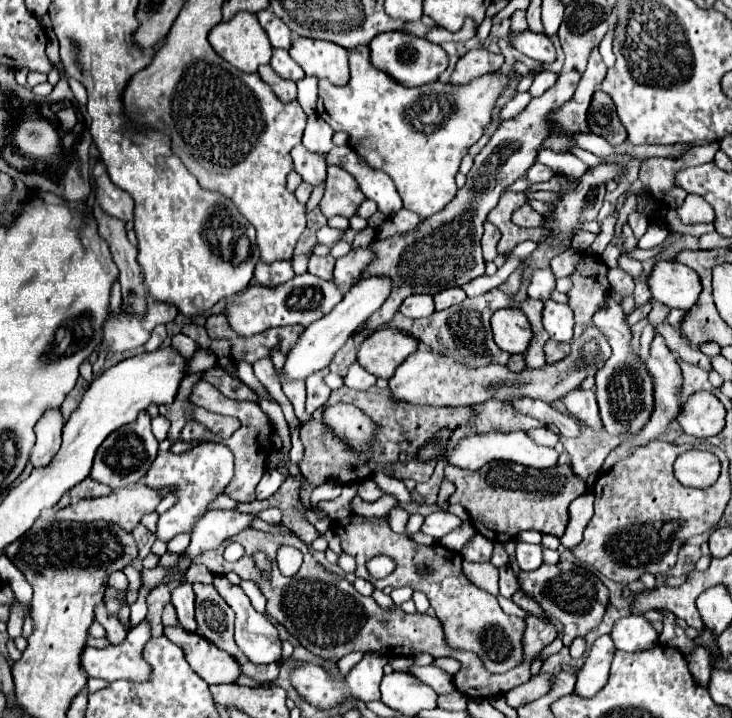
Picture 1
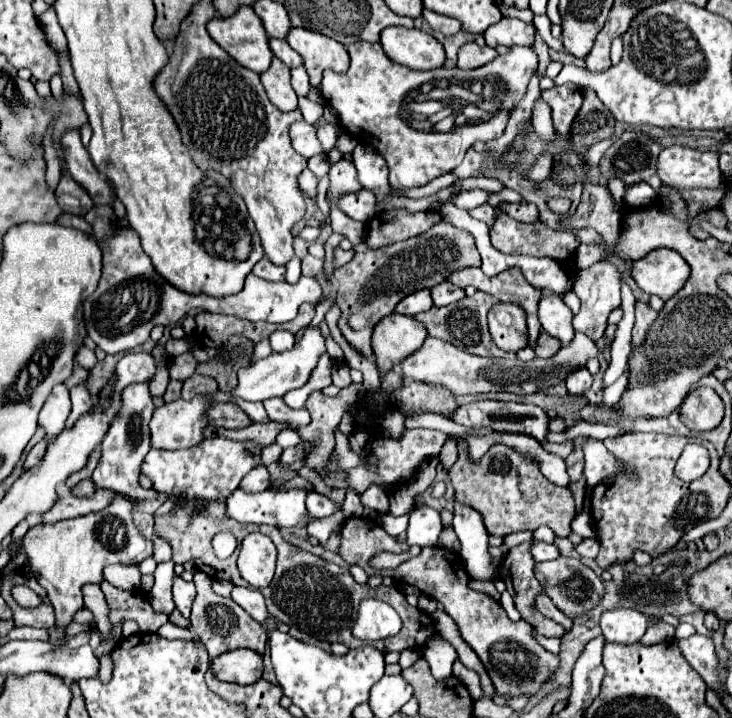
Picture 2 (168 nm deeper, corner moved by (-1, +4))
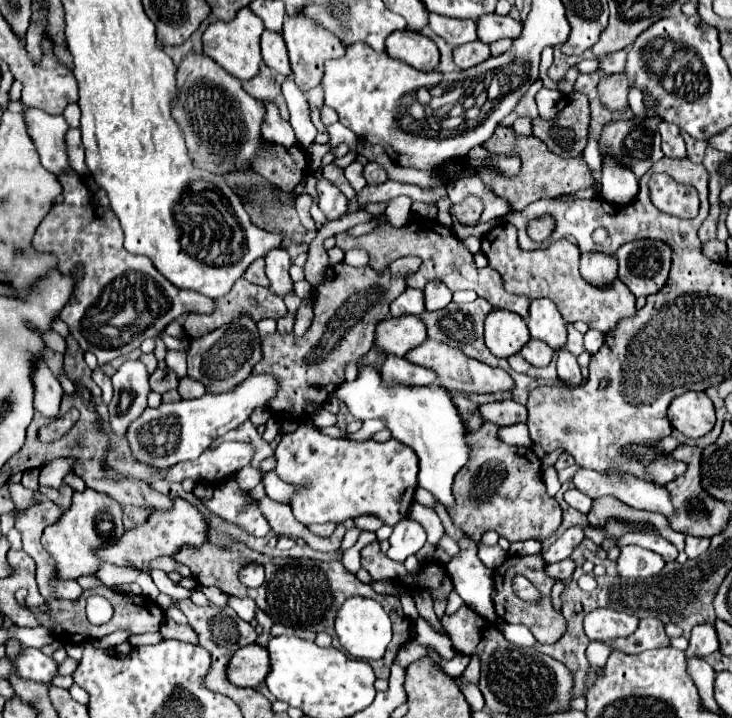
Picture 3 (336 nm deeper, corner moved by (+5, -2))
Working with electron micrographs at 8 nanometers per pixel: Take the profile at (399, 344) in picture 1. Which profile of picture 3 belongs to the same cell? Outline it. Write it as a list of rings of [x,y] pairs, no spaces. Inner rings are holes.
[[[417,316],[385,318],[375,328],[375,346],[381,354],[405,356],[411,348],[427,340],[425,324]]]

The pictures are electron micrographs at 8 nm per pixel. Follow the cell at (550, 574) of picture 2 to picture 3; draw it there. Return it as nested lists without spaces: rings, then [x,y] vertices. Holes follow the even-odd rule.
[[[561,560],[561,562],[555,562],[555,564],[547,564],[547,574],[553,576],[553,580],[563,580],[563,582],[569,582],[571,576],[573,576],[573,570],[575,570],[575,562],[573,560]]]

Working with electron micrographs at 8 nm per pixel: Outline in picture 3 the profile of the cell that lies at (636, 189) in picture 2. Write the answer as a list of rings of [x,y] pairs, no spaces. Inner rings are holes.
[[[613,158],[603,160],[601,186],[603,186],[601,196],[605,198],[605,202],[615,204],[615,206],[627,206],[629,202],[633,202],[633,198],[637,196],[637,190],[639,190],[639,184],[637,184],[637,178],[633,176],[633,172],[623,168]],[[607,174],[615,174],[615,176],[607,178]]]

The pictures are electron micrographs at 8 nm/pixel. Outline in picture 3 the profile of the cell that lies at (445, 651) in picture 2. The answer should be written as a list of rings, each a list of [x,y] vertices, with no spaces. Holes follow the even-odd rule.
[[[425,646],[427,648],[427,656],[431,658],[431,662],[437,666],[437,668],[441,668],[447,676],[451,676],[451,678],[457,678],[465,668],[467,668],[467,664],[469,664],[469,658],[467,656],[461,656],[461,654],[457,654],[455,658],[451,658],[451,660],[445,660],[445,658],[441,658],[431,646]]]

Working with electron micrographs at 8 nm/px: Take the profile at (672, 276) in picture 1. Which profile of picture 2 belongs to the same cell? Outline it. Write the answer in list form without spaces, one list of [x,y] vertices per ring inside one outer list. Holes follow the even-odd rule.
[[[657,248],[647,256],[633,262],[631,278],[637,286],[647,292],[655,294],[661,300],[667,300],[683,288],[689,276],[687,262],[671,248]]]

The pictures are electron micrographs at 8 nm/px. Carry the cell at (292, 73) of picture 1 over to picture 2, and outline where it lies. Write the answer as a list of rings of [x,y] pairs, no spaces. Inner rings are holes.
[[[269,38],[269,46],[271,46],[271,52],[283,62],[287,64],[289,68],[295,68],[295,66],[301,66],[303,64],[303,58],[291,50],[291,46],[285,42],[285,40],[279,40],[279,38]]]

